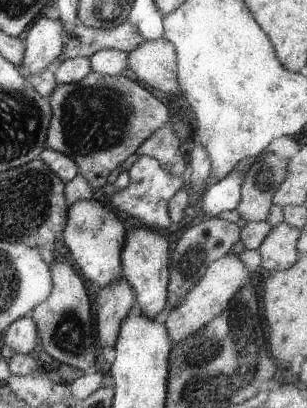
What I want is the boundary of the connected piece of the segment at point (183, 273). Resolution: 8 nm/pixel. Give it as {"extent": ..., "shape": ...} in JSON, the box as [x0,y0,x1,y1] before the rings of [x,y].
{"extent":[155,218,239,322],"shape":[[[209,218],[209,220],[197,220],[193,224],[187,226],[187,230],[181,234],[181,238],[175,242],[175,248],[171,252],[169,258],[169,284],[167,284],[167,308],[161,310],[155,320],[157,322],[165,322],[167,314],[179,306],[179,302],[183,300],[183,296],[189,292],[191,286],[197,284],[197,280],[205,274],[207,266],[215,260],[219,260],[221,256],[227,256],[231,252],[231,246],[235,242],[239,242],[239,228],[237,224],[225,222],[221,218]]]}

